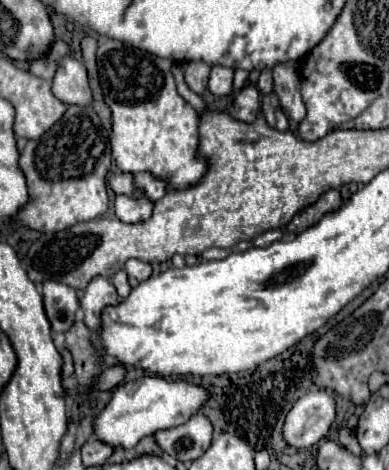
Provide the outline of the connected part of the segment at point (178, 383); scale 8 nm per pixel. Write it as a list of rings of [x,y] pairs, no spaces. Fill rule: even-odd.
[[[145,374],[137,380],[121,384],[105,410],[95,418],[95,436],[99,440],[123,448],[133,448],[141,438],[153,436],[157,430],[173,428],[185,424],[193,414],[197,414],[209,402],[209,390],[187,382],[187,380],[171,380],[163,376]]]

